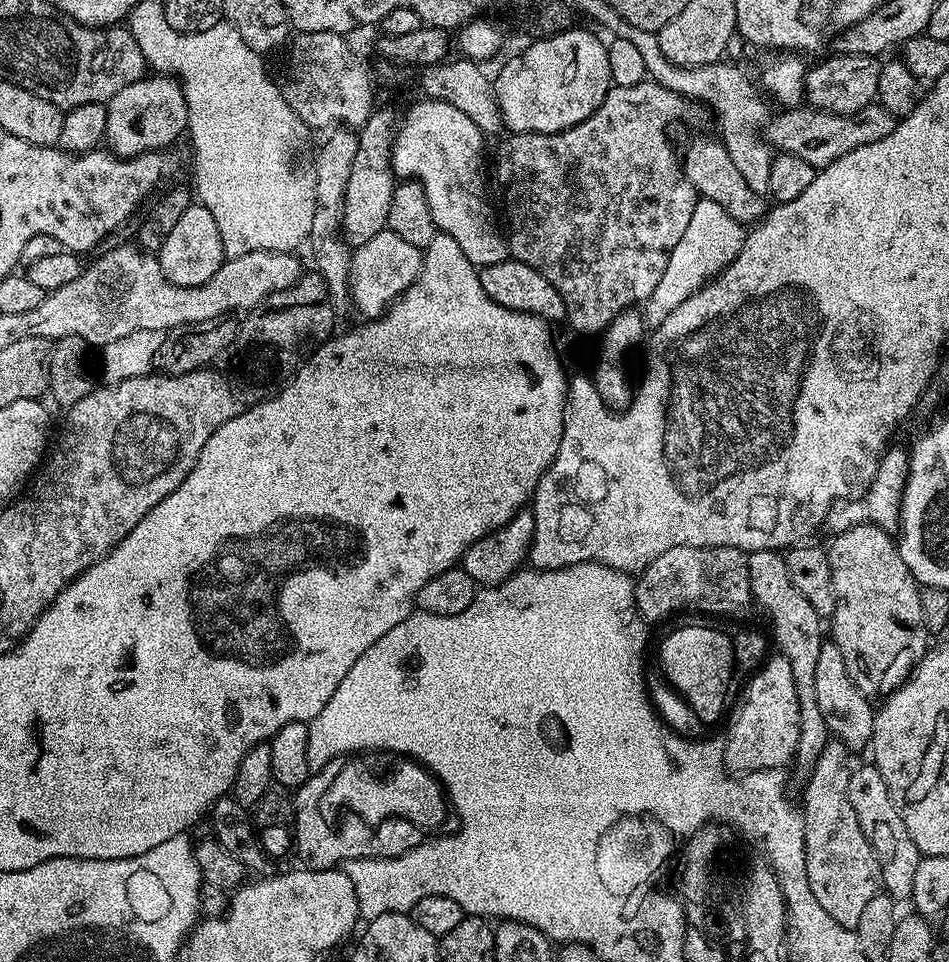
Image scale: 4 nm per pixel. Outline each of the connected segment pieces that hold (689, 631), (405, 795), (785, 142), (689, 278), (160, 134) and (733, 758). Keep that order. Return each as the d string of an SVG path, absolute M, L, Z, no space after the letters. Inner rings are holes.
M684 624L674 629L660 644L660 668L665 678L676 687L677 694L688 703L689 710L704 724L712 724L720 715L725 715L724 706L729 703L727 687L734 662L732 636L704 624Z
M379 750L373 751L371 754L365 755L363 758L352 758L348 765L341 772L336 772L331 777L334 786L330 786L330 790L322 790L319 793L318 799L326 802L324 806L314 806L315 816L332 816L334 810L338 808L338 804L348 802L352 804L356 810L362 812L362 808L366 810L368 820L378 820L390 812L398 812L402 814L404 820L412 820L420 826L420 834L429 834L429 828L432 827L435 821L441 817L441 800L439 793L436 791L436 786L428 781L428 777L418 774L415 769L417 761L411 758L405 758L401 763L395 763L395 755L391 752L382 752ZM336 784L340 784L342 792L336 794Z
M879 102L868 104L851 116L822 112L811 106L796 107L800 106L780 110L776 117L773 115L763 125L763 138L777 153L794 154L794 158L810 162L810 166L817 170L830 166L830 162L838 162L842 154L850 154L850 150L858 150L858 146L870 146L870 142L886 138L886 134L890 134L898 122L898 118Z
M697 199L694 214L690 214L690 223L686 226L686 234L682 234L678 246L674 246L662 279L658 281L658 286L654 286L654 294L650 294L650 298L643 305L645 317L653 325L662 323L686 298L690 298L690 294L694 294L712 277L718 275L720 269L734 262L738 250L742 250L745 235L745 225L735 220L726 210L722 210L718 202Z
M148 74L130 86L122 86L106 105L107 147L113 156L127 158L143 152L168 150L179 136L185 135L188 127L188 107L179 83L171 76Z
M772 654L751 675L743 685L743 691L735 701L736 709L727 717L728 740L724 745L724 766L729 773L762 772L765 768L783 769L788 759L796 756L798 734L800 733L800 707L798 706L798 690L794 688L794 670L790 670L790 662L786 657Z

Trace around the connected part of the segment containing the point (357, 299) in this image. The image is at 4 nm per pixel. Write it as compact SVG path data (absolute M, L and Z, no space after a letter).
M382 231L374 234L370 242L362 242L351 253L348 261L348 294L361 317L379 318L387 312L396 297L401 296L420 275L421 249L410 246L398 234Z

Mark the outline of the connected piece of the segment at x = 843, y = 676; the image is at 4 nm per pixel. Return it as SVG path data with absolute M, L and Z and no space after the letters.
M831 642L824 643L818 650L818 662L814 662L814 694L818 694L818 710L822 710L822 718L835 739L841 740L849 750L867 749L871 745L876 721L873 701L854 686L854 678L850 678L850 670L846 670L842 650Z

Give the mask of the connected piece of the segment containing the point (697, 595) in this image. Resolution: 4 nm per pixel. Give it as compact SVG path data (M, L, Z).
M674 546L648 563L635 585L636 609L648 622L671 612L736 612L753 603L748 558L738 548Z

